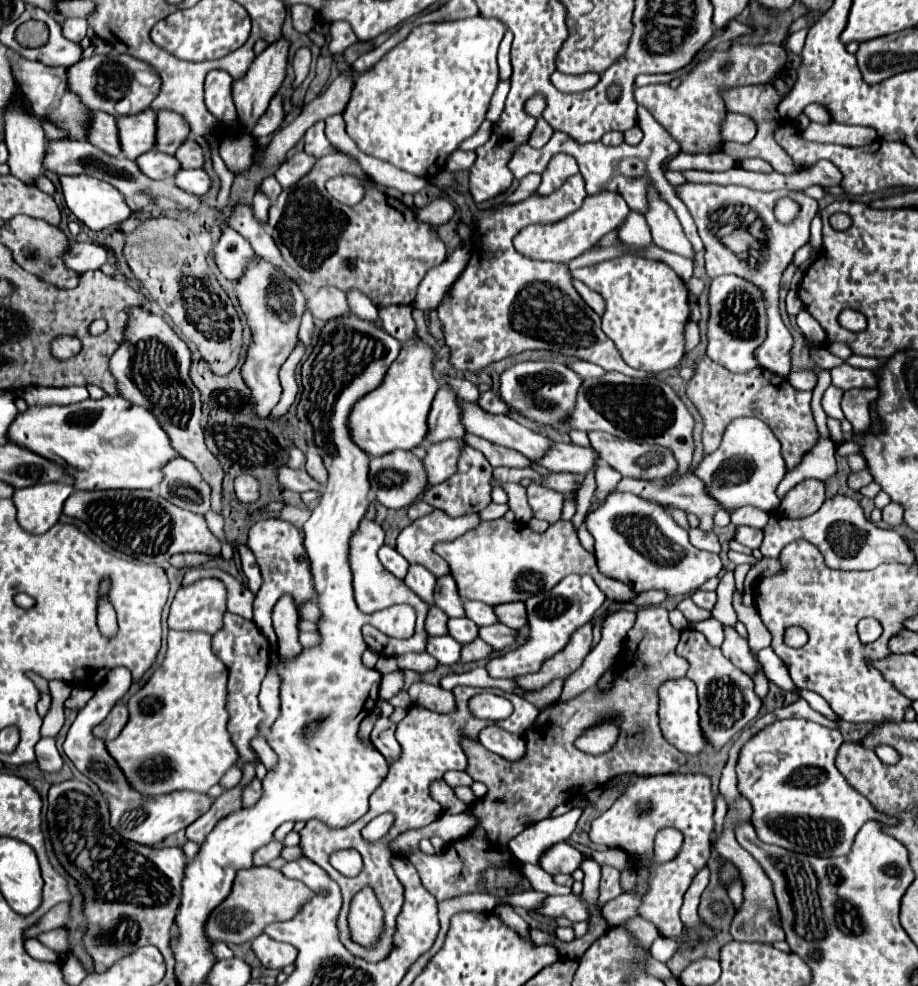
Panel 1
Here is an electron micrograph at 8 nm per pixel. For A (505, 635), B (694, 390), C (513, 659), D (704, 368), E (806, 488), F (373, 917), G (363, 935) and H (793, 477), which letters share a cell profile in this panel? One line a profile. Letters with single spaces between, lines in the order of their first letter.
A
B D
C
E
F G
H

